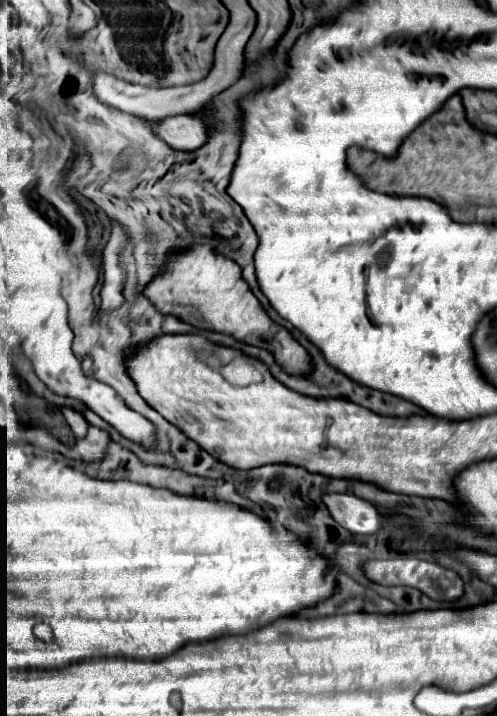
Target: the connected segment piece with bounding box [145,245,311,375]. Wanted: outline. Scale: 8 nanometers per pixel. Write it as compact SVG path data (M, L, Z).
M193 245L187 251L171 255L165 271L167 273L161 273L145 287L145 295L153 301L153 305L157 305L161 313L175 315L177 319L183 319L195 327L233 335L239 341L263 347L275 355L287 373L301 375L311 369L307 351L291 337L285 327L275 323L265 313L259 299L243 281L241 267L235 261L209 251L207 245Z

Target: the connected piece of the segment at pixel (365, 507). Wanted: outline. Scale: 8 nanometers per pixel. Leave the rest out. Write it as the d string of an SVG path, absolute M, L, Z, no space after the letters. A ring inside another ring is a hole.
M329 493L323 497L323 503L331 509L331 517L351 533L375 533L381 527L381 515L377 509L355 495Z

